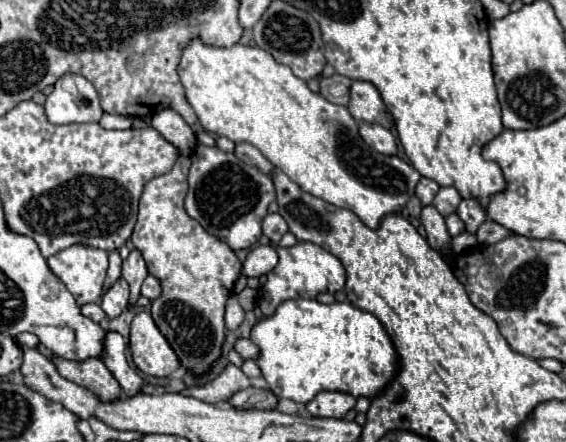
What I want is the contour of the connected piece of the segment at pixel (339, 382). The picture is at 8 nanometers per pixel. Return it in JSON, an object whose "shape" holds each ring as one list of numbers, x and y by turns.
{"shape":[[303,298,287,300,277,308,271,318,261,318,253,326,251,340,261,348,257,364,273,394,277,398,289,398,299,404,311,402,321,390,347,392,355,398,375,398,399,374,399,356,383,324,371,312,365,312,349,302,321,304,317,300]]}

